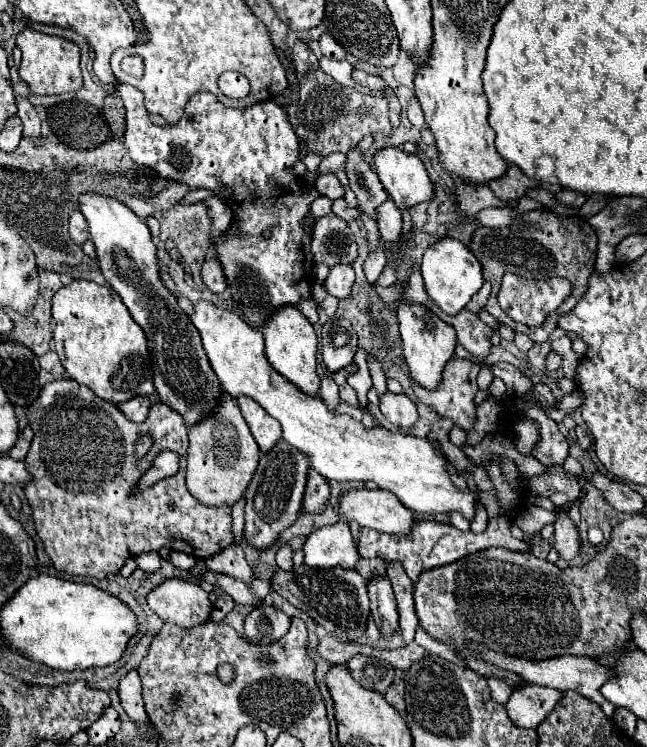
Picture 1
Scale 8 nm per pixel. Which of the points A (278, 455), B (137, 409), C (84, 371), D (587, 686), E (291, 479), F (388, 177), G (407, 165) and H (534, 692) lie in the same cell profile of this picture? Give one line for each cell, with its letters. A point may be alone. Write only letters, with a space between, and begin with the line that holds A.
A E
B
C
D
F G
H

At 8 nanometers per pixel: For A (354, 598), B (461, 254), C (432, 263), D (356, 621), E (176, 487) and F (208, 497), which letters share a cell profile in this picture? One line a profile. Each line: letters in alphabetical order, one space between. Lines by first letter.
A D
B C
E
F

